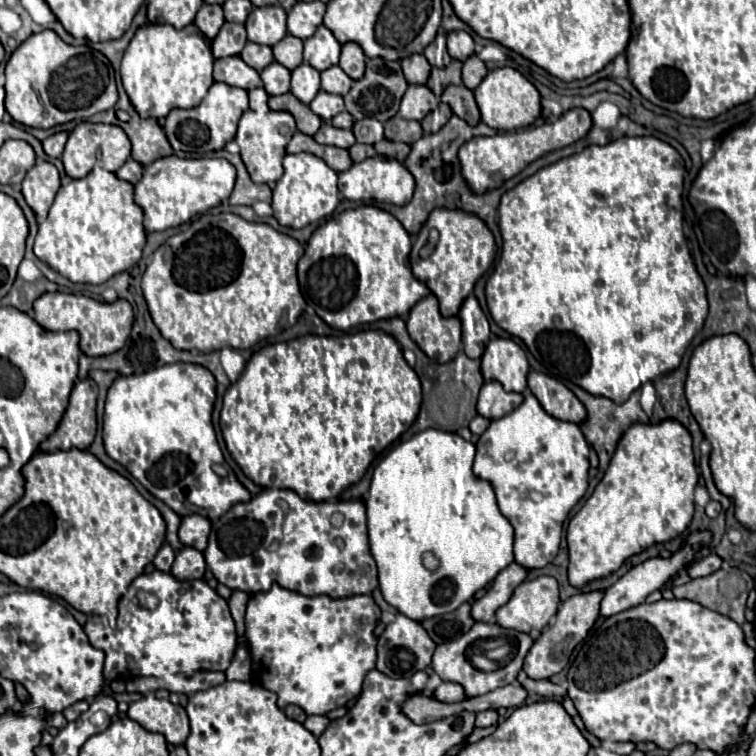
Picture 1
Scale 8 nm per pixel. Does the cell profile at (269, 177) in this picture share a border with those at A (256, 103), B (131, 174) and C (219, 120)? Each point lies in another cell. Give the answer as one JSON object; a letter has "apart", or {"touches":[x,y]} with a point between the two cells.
{"A":{"touches":[258,112]},"B":"apart","C":{"touches":[238,122]}}

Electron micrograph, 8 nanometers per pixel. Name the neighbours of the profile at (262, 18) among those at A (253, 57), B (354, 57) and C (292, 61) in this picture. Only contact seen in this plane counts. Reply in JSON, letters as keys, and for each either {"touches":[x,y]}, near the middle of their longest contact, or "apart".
{"A":{"touches":[260,44]},"B":"apart","C":{"touches":[280,40]}}

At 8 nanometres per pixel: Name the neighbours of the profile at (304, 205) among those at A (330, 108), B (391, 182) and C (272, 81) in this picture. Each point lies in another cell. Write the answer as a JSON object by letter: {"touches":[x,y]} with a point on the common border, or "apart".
{"A":"apart","B":{"touches":[337,186]},"C":"apart"}

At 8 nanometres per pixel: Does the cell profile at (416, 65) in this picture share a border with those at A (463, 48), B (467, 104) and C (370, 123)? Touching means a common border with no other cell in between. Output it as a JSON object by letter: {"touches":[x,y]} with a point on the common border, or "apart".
{"A":"apart","B":"apart","C":"apart"}

